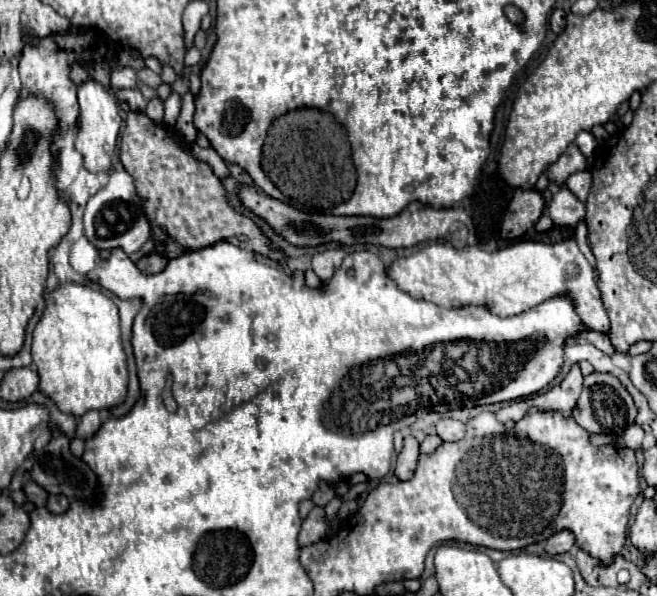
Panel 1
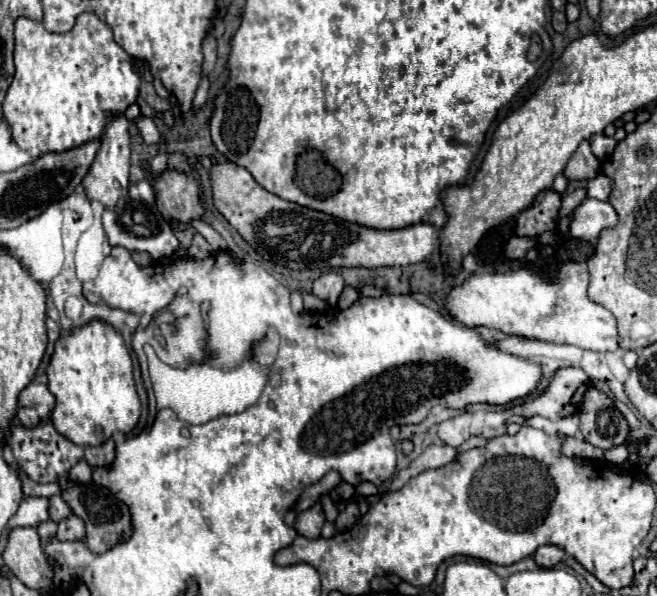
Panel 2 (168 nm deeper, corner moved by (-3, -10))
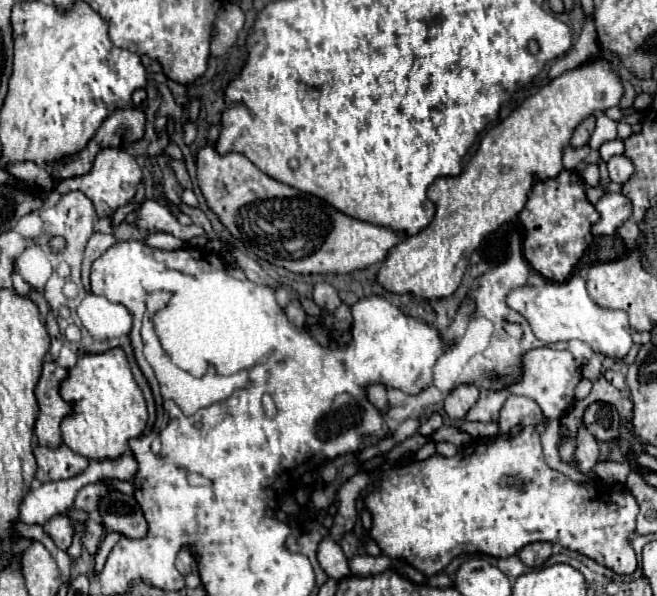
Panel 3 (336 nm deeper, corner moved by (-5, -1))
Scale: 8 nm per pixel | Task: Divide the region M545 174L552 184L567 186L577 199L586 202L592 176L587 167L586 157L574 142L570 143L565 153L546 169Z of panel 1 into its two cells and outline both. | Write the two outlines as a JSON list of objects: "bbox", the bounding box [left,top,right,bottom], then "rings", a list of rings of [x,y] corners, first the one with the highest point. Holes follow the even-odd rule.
[{"bbox":[546,143,588,185],"rings":[[[570,143],[567,150],[555,163],[546,169],[546,177],[555,185],[564,185],[572,173],[578,173],[588,169],[586,157],[582,155],[579,147],[575,143]]]},{"bbox":[564,168,592,202],"rings":[[[589,168],[578,173],[572,173],[572,176],[569,176],[564,183],[564,186],[567,186],[573,195],[583,202],[587,200],[591,185],[592,176]]]}]

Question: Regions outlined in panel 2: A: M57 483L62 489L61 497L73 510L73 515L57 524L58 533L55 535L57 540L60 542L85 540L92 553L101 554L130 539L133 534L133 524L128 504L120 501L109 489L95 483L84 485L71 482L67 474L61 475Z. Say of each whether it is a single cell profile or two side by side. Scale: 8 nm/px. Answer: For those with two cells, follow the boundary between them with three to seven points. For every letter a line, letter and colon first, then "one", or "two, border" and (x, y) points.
A: two, border (73, 514), (79, 516), (84, 522), (85, 539)

